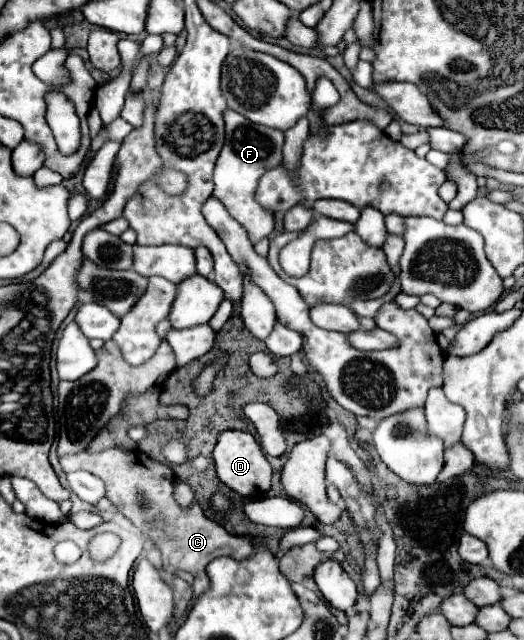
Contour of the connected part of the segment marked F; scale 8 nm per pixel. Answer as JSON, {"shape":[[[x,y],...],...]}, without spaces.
{"shape":[[[232,109],[224,113],[224,121],[226,121],[226,143],[216,161],[212,197],[216,197],[226,207],[226,211],[248,231],[250,241],[258,243],[260,239],[268,237],[274,231],[274,213],[258,205],[258,201],[254,199],[254,193],[256,193],[260,177],[266,171],[282,165],[284,133],[278,129],[252,125],[242,115],[234,113]]]}

